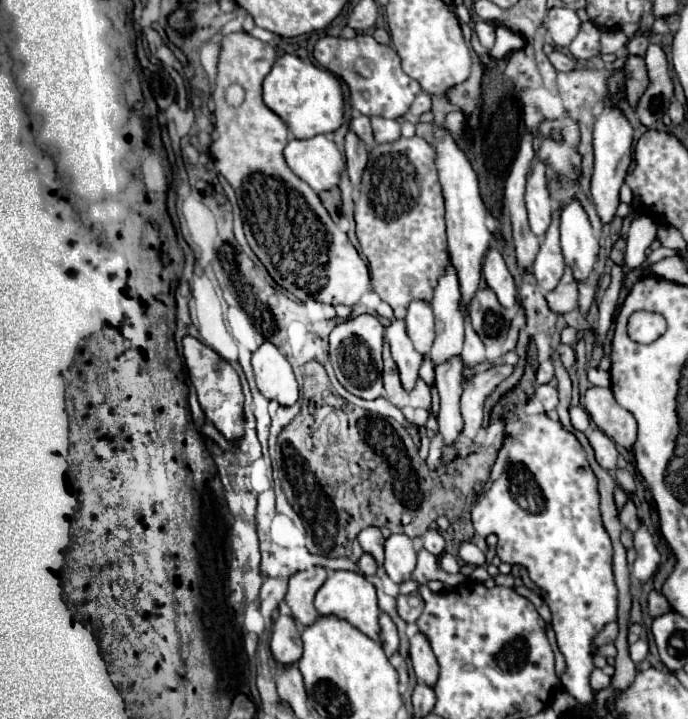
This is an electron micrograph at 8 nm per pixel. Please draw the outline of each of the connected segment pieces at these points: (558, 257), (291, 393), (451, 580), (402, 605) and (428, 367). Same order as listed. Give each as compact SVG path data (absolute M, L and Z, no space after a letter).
M555 210L545 242L541 244L541 250L533 262L533 274L537 278L537 284L545 292L551 292L559 284L563 270L565 270L565 260L559 246L559 212Z
M263 342L251 356L255 382L261 394L283 406L297 402L297 380L287 358L271 342Z
M425 548L417 554L417 568L413 572L413 578L419 582L419 584L427 584L429 580L441 580L449 586L457 586L465 580L465 576L461 574L447 574L443 572L439 566L437 566L437 556L429 554Z
M411 592L407 596L403 596L403 594L397 596L397 614L405 622L415 622L419 618L421 610L423 610L423 602L417 592Z
M423 356L423 362L421 362L421 366L419 366L419 376L429 384L429 386L433 386L433 362L431 362L431 358L429 356Z

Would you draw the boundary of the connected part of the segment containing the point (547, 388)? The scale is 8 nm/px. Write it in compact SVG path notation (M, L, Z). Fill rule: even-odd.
M543 384L543 386L537 386L535 390L535 396L541 400L545 412L551 412L557 408L559 404L559 396L557 396L557 388L551 386L551 384Z

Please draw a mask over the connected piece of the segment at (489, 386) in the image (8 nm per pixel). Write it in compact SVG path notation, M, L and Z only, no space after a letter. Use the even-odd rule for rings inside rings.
M495 366L495 368L489 368L485 372L475 374L473 380L463 388L463 394L459 400L459 408L461 408L461 416L463 416L461 436L465 436L469 440L475 438L475 434L481 426L481 420L483 420L485 398L511 372L513 372L513 366Z

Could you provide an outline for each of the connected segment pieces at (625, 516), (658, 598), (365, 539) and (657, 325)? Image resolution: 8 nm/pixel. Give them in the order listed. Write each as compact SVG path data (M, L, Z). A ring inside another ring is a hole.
M627 502L623 512L619 514L619 520L621 524L629 530L629 532L635 532L637 526L639 526L639 518L637 518L637 510L635 510L635 504L633 502Z
M649 592L649 598L647 598L647 610L649 610L649 616L651 618L657 618L657 616L663 616L671 610L669 602L665 600L665 596L661 592Z
M375 526L363 528L359 532L357 540L359 540L359 544L361 544L361 548L365 552L369 552L369 554L373 554L373 558L377 558L377 564L383 562L383 544L385 544L385 538L381 536L379 528L375 528Z
M637 312L629 316L629 336L639 344L651 344L665 332L665 318L661 314Z

